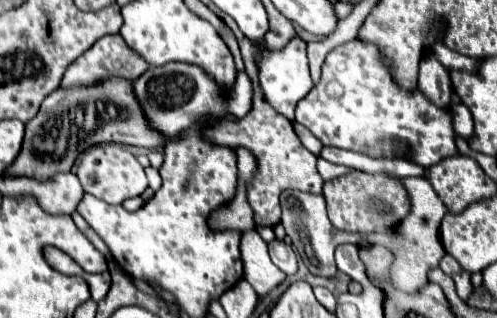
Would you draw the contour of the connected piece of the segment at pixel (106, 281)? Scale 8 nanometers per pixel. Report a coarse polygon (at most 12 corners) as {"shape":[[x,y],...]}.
{"shape":[[109,272],[80,274],[88,283],[91,298],[103,300],[109,292]]}

